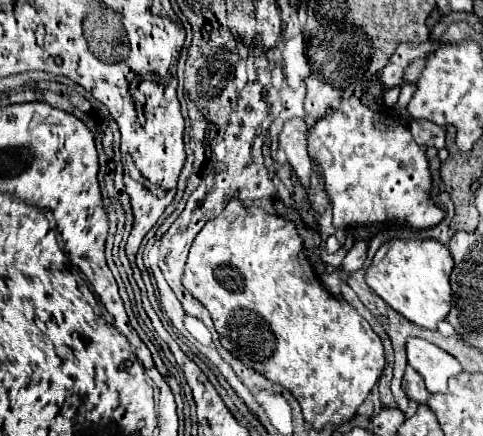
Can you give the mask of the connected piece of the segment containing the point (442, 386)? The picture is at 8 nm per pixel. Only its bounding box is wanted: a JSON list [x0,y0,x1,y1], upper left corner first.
[406,338,460,392]

